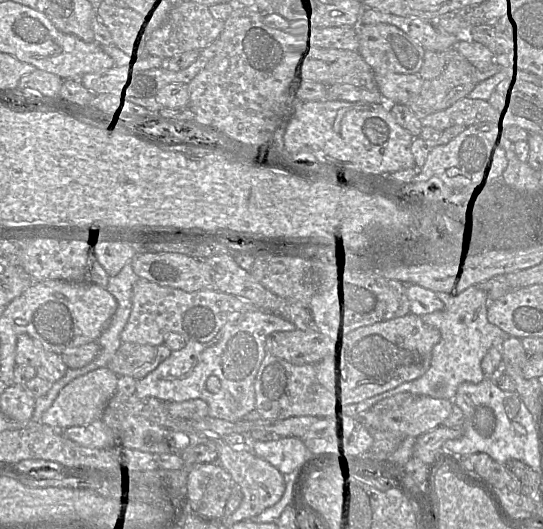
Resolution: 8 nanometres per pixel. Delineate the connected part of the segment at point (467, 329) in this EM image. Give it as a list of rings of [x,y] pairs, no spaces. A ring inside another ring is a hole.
[[[477,289],[468,293],[466,295],[458,295],[453,292],[435,292],[438,298],[444,303],[443,310],[436,311],[430,314],[421,316],[423,321],[429,326],[437,328],[441,333],[441,340],[433,348],[431,365],[429,370],[421,378],[416,380],[406,382],[393,390],[378,394],[371,398],[368,398],[362,402],[352,404],[349,407],[336,407],[336,408],[349,408],[357,414],[363,414],[365,411],[371,409],[376,403],[380,402],[383,399],[390,398],[394,395],[408,392],[414,395],[427,395],[433,398],[438,399],[447,399],[453,400],[457,389],[460,384],[464,382],[471,382],[473,384],[478,384],[483,381],[485,378],[494,378],[486,377],[481,369],[481,361],[484,356],[487,354],[488,350],[493,346],[493,344],[502,343],[510,337],[499,327],[491,324],[487,319],[487,309],[489,306],[489,296],[486,291],[483,289]]]

